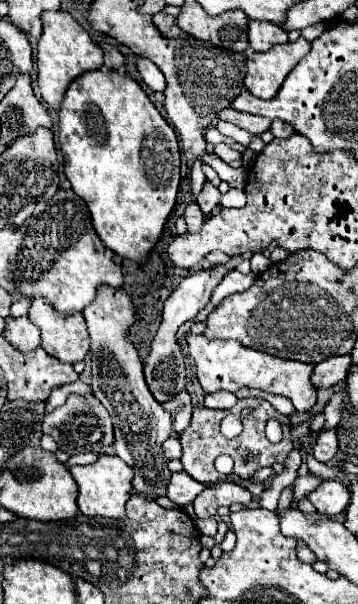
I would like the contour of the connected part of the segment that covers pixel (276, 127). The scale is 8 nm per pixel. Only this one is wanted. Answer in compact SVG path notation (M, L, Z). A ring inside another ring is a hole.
M272 120L270 132L272 132L276 138L288 138L288 136L294 132L294 128L292 128L290 124L286 124L284 120Z

